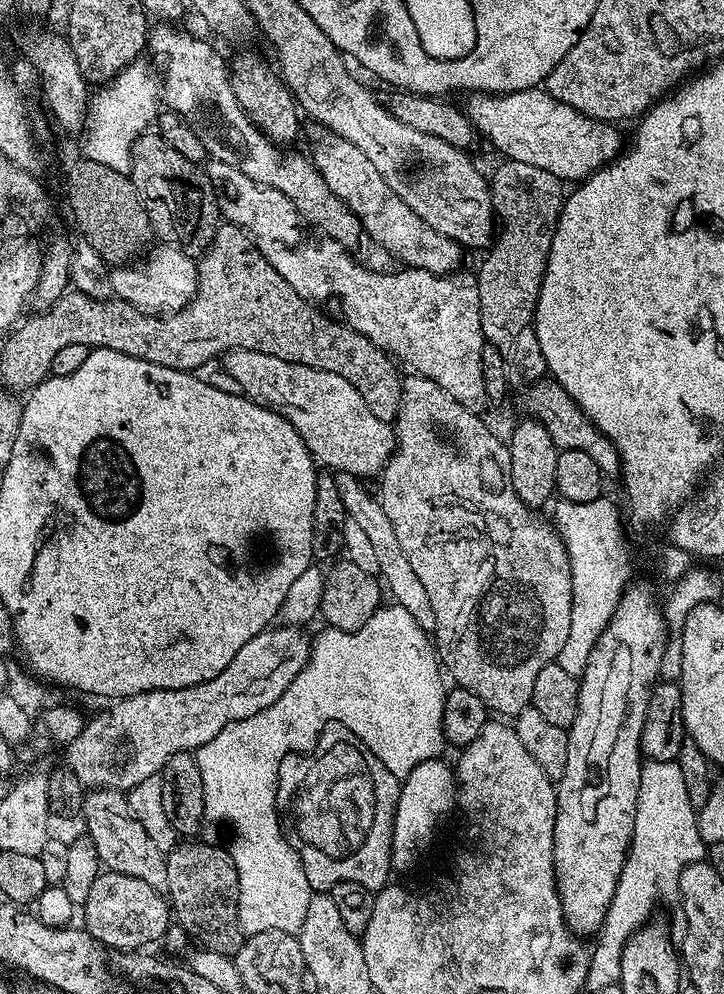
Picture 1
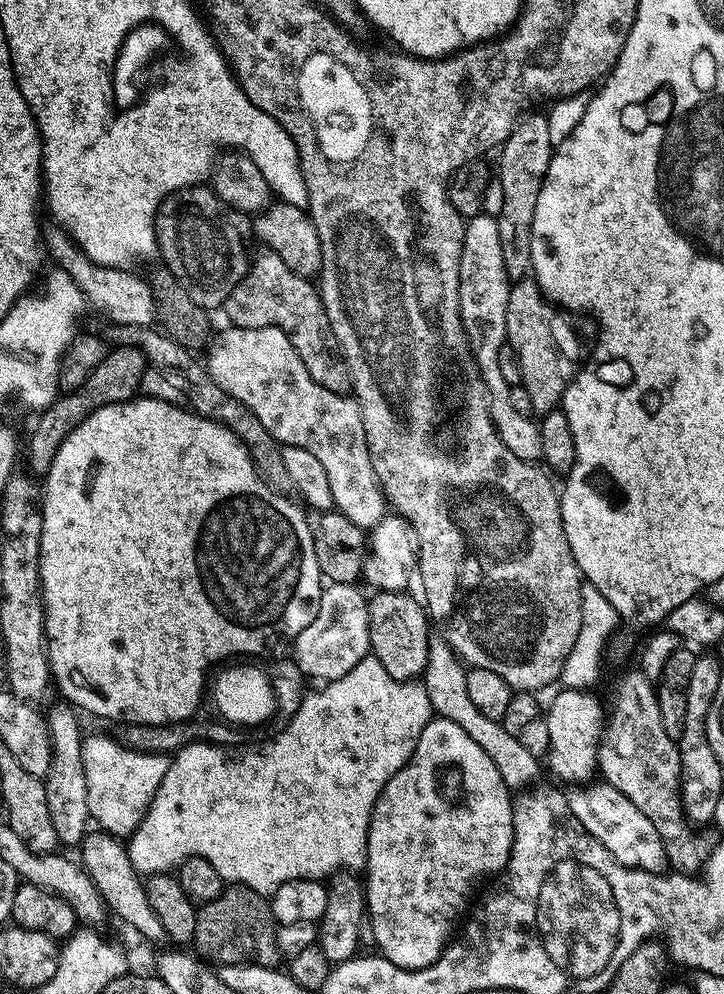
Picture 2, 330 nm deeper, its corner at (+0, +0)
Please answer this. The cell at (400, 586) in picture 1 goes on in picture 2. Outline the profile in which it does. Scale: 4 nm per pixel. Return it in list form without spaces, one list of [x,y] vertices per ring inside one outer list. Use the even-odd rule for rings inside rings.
[[[432,634],[428,637],[428,658],[422,683],[426,694],[430,694],[433,713],[462,726],[462,730],[466,730],[466,734],[470,734],[470,738],[474,738],[474,742],[486,750],[486,755],[494,762],[494,766],[498,766],[498,774],[502,774],[502,782],[506,782],[509,790],[524,790],[539,781],[536,779],[540,776],[541,761],[537,756],[529,754],[526,746],[522,746],[520,737],[510,734],[510,730],[506,730],[501,721],[486,718],[486,714],[475,708],[466,690],[465,665],[443,635]]]

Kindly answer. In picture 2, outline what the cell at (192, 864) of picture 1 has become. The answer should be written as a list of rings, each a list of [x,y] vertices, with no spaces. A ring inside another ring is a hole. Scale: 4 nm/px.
[[[233,884],[225,887],[214,902],[199,905],[192,944],[197,957],[216,966],[253,964],[275,968],[282,960],[276,937],[277,927],[269,897],[250,890],[244,884]]]

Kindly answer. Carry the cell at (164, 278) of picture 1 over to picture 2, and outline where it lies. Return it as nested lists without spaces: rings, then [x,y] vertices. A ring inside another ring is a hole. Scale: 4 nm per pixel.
[[[228,326],[219,336],[220,333],[211,341],[206,352],[206,367],[214,382],[222,386],[224,393],[233,395],[238,398],[238,402],[247,406],[281,445],[302,446],[302,450],[310,450],[310,454],[314,454],[314,458],[322,462],[326,475],[330,477],[335,511],[350,518],[350,522],[354,522],[359,528],[371,530],[386,514],[386,501],[374,470],[374,462],[370,458],[370,450],[366,446],[366,430],[357,400],[348,394],[334,394],[334,390],[326,390],[326,386],[314,382],[298,350],[294,350],[290,338],[282,330]]]

